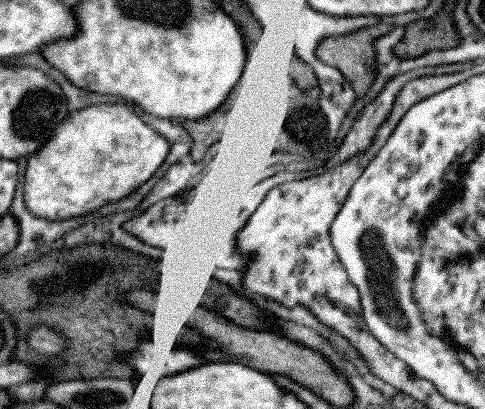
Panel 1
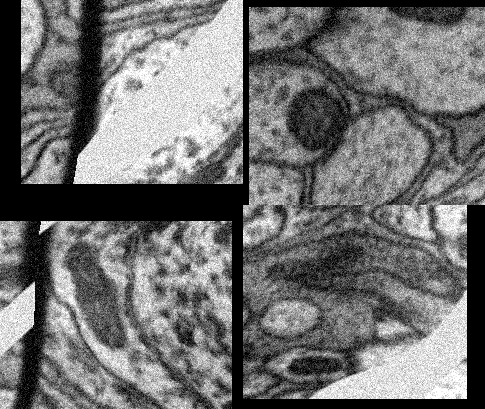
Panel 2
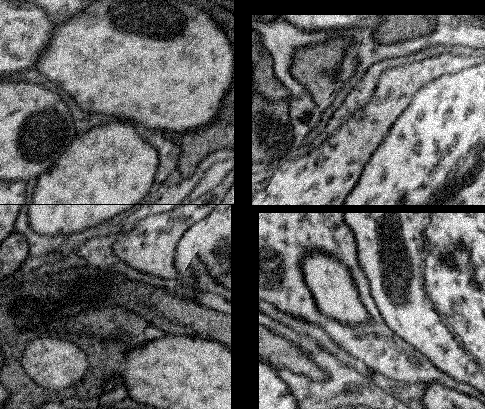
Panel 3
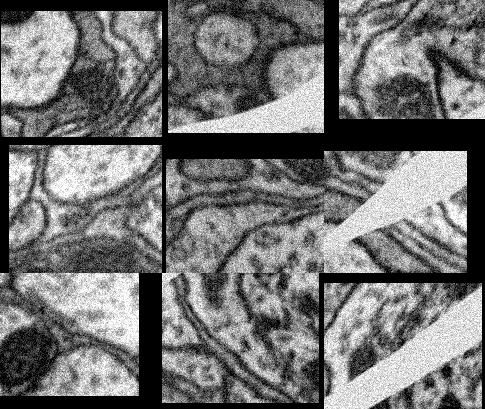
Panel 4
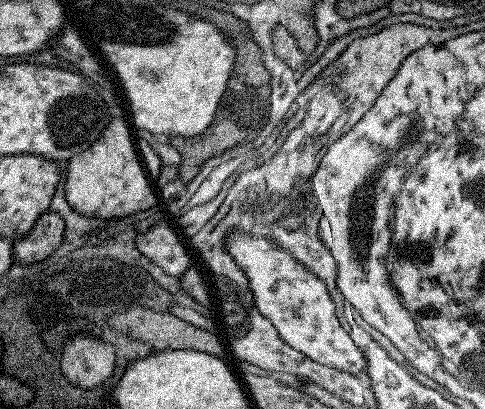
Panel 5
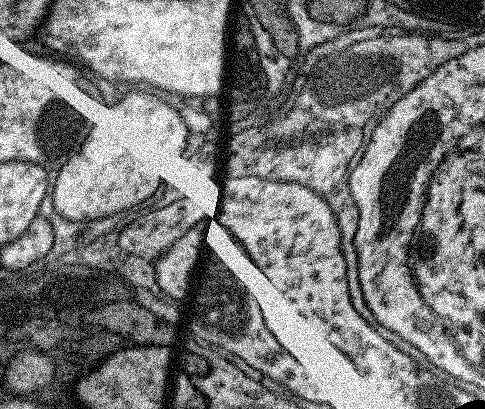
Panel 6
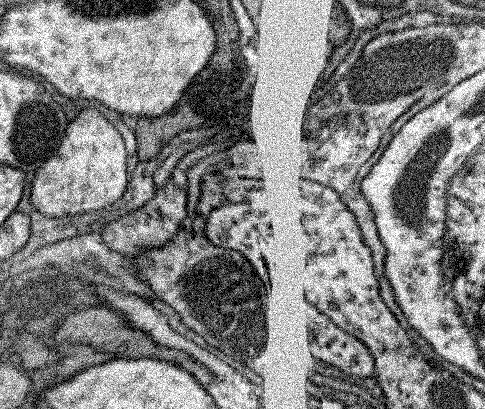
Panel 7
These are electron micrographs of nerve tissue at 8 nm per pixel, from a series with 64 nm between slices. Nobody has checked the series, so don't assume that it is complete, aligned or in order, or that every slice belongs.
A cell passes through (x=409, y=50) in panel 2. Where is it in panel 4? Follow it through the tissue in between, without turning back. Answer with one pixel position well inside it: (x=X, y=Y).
(x=119, y=278)

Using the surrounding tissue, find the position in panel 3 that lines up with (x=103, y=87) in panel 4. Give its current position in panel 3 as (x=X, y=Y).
(x=274, y=126)

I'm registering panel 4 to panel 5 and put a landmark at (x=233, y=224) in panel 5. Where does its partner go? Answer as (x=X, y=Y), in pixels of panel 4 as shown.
(x=422, y=26)

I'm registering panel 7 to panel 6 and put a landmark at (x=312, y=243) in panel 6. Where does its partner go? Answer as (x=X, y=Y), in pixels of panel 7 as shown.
(x=328, y=234)

